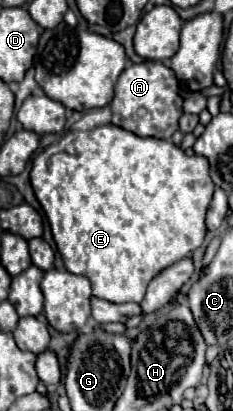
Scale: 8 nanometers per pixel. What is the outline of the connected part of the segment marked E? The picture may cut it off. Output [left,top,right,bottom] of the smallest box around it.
[31,124,215,302]

